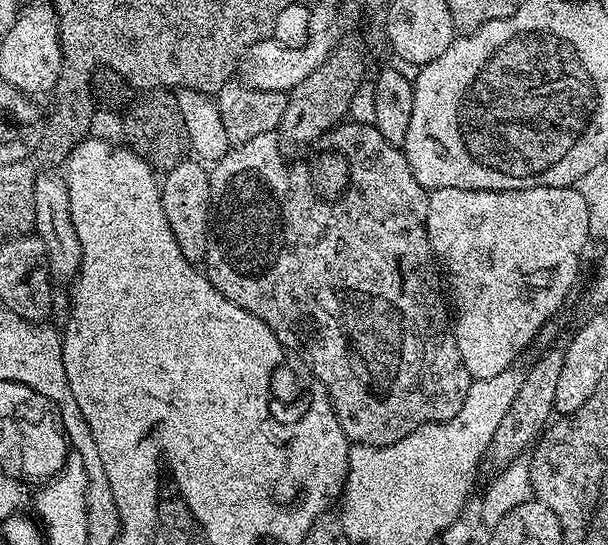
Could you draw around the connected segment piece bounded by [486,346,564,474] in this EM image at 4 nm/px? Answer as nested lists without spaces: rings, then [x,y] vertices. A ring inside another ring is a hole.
[[[552,346],[544,350],[544,353],[523,373],[518,394],[515,395],[510,408],[503,415],[502,422],[499,423],[498,430],[495,431],[487,450],[486,464],[493,468],[493,473],[503,473],[509,466],[515,465],[523,457],[520,455],[524,451],[525,455],[530,446],[535,445],[540,438],[540,433],[553,419],[554,393],[558,391],[558,381],[562,374],[562,362],[564,361],[564,348],[556,347]]]

